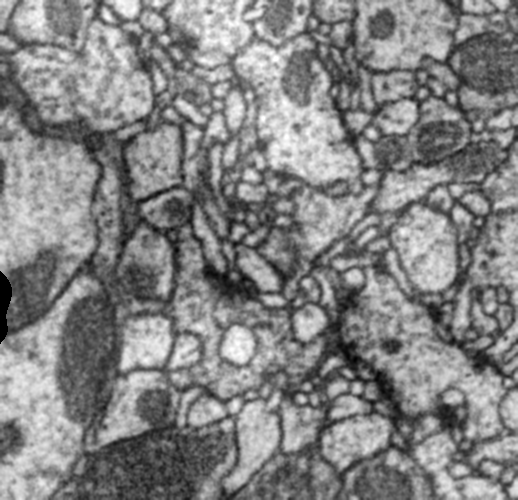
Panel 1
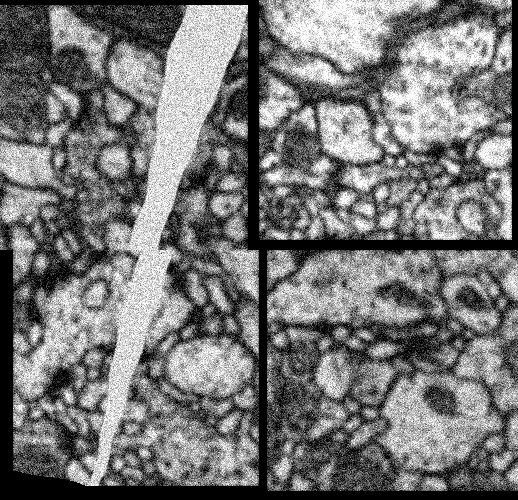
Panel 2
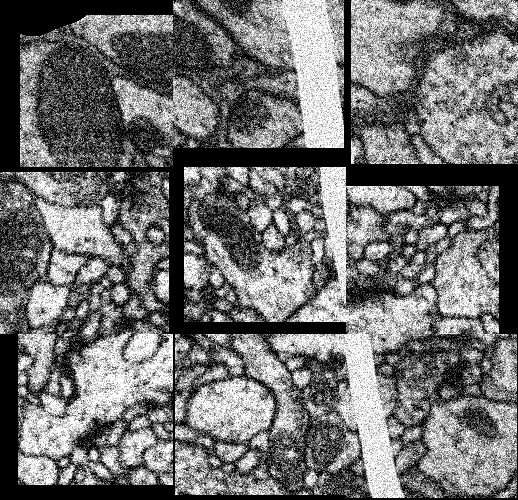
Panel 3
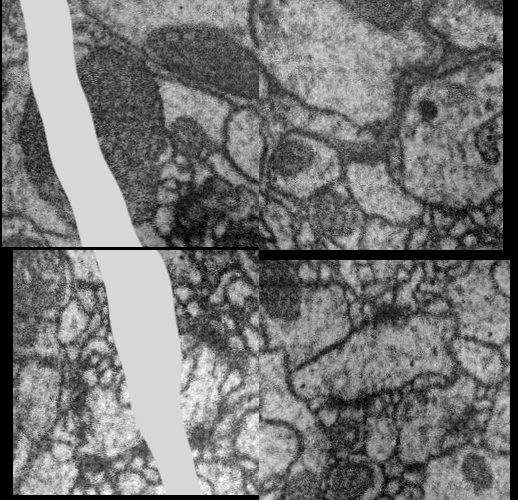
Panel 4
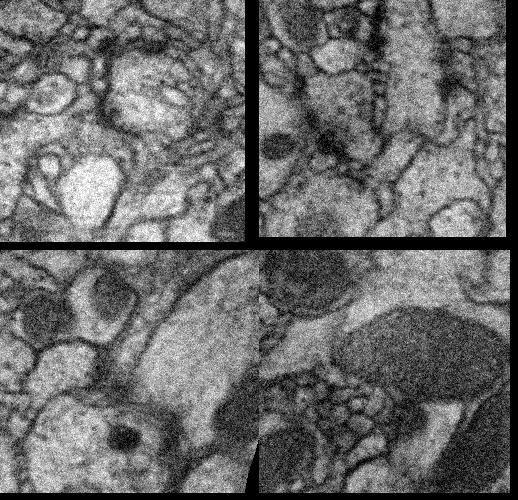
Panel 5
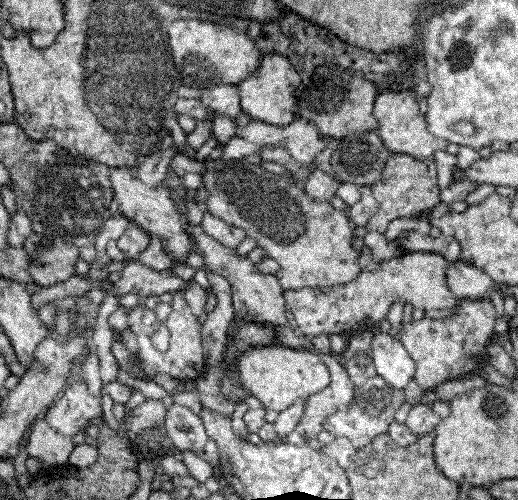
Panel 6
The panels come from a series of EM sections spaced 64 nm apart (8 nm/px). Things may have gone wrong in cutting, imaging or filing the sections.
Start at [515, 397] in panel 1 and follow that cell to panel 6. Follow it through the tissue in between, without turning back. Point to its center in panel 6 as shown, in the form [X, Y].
[45, 444]

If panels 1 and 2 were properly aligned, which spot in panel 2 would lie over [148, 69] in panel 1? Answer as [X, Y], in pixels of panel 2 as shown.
[430, 152]

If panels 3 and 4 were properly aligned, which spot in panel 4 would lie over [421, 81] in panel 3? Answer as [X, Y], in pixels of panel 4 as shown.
[410, 116]

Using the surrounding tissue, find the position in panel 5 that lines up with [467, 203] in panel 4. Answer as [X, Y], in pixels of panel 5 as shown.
[27, 458]

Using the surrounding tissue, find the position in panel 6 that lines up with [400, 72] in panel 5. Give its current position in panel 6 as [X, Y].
[397, 299]

